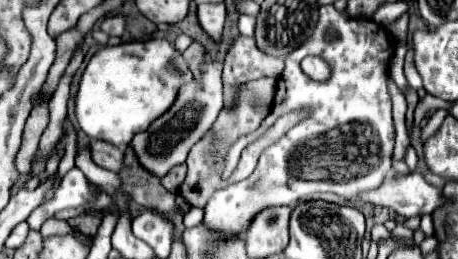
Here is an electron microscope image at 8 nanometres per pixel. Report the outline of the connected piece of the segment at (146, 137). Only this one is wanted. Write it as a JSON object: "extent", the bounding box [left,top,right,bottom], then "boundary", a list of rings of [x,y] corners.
{"extent":[131,58,223,178],"boundary":[[[223,58],[219,60],[205,60],[199,68],[199,78],[193,78],[189,84],[183,84],[173,106],[159,116],[151,126],[139,134],[135,134],[131,146],[135,150],[135,156],[139,164],[155,174],[157,178],[163,178],[171,168],[185,162],[189,150],[193,144],[197,144],[213,126],[217,120],[221,108],[223,108],[223,84],[221,84],[221,70],[223,70]]]}

